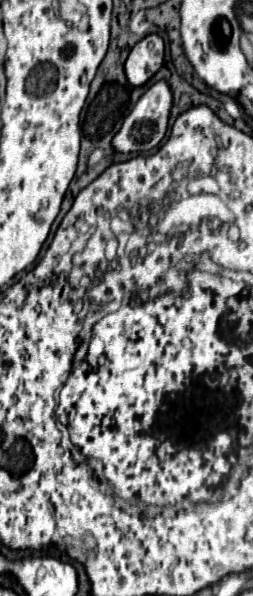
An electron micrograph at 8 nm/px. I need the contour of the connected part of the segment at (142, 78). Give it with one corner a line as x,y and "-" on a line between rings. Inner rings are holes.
158,34
142,38
126,60
126,78
132,86
146,84
164,64
164,40

